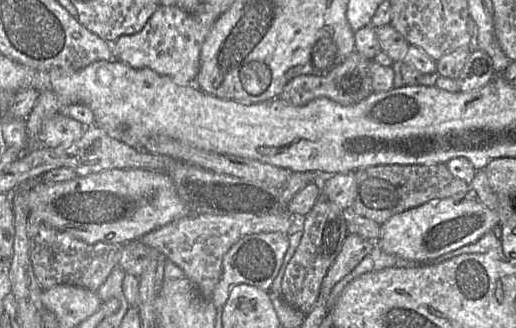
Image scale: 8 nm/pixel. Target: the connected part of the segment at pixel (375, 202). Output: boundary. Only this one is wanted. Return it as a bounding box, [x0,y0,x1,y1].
[353,163,468,225]

